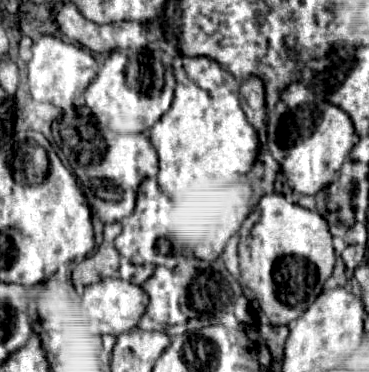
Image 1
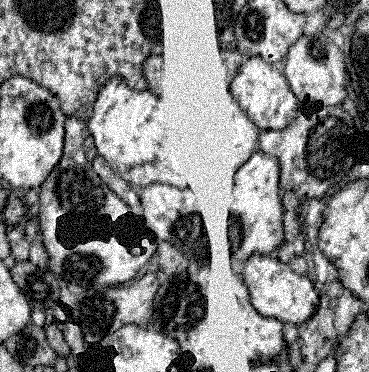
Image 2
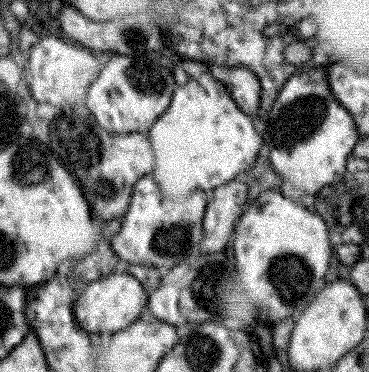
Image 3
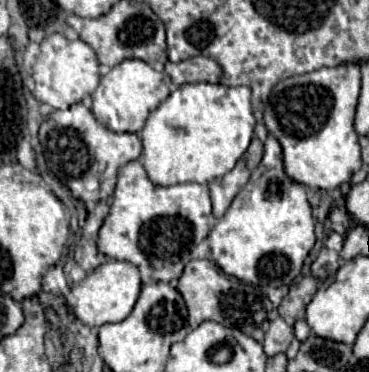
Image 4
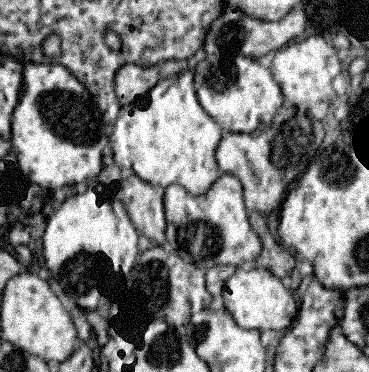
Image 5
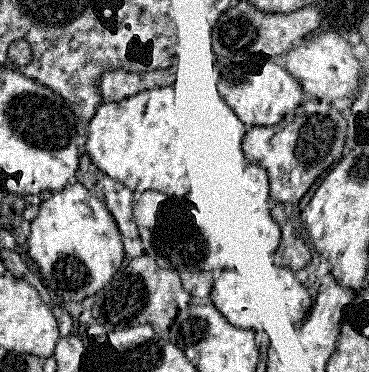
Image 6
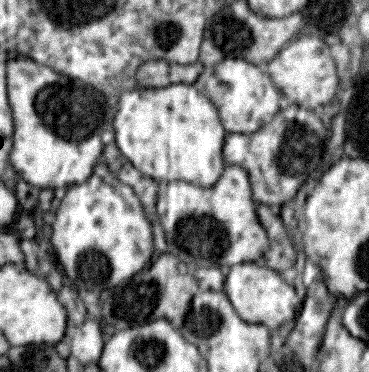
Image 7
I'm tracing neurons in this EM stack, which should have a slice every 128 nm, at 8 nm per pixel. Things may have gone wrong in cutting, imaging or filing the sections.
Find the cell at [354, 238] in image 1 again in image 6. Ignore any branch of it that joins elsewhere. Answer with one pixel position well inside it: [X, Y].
[5, 240]

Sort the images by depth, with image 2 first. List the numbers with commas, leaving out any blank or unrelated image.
2, 4, 7, 6, 5, 3, 1

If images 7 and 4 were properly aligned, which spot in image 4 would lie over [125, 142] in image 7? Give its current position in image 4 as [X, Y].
[243, 142]

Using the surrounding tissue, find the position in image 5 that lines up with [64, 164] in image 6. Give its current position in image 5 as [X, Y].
[91, 156]

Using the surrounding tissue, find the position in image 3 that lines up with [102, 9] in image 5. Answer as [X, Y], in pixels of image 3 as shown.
[266, 9]

